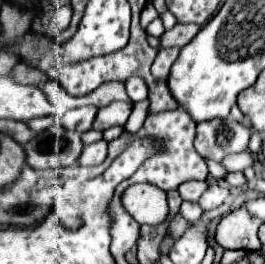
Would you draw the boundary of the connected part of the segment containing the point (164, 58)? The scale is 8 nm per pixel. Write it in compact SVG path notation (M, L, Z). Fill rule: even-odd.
M163 49L163 51L159 51L157 53L157 57L155 57L155 61L153 61L153 65L151 65L151 75L159 81L159 77L161 77L161 81L163 79L167 79L167 75L169 75L169 69L171 69L171 65L175 63L175 59L177 59L177 55L179 55L179 49Z

